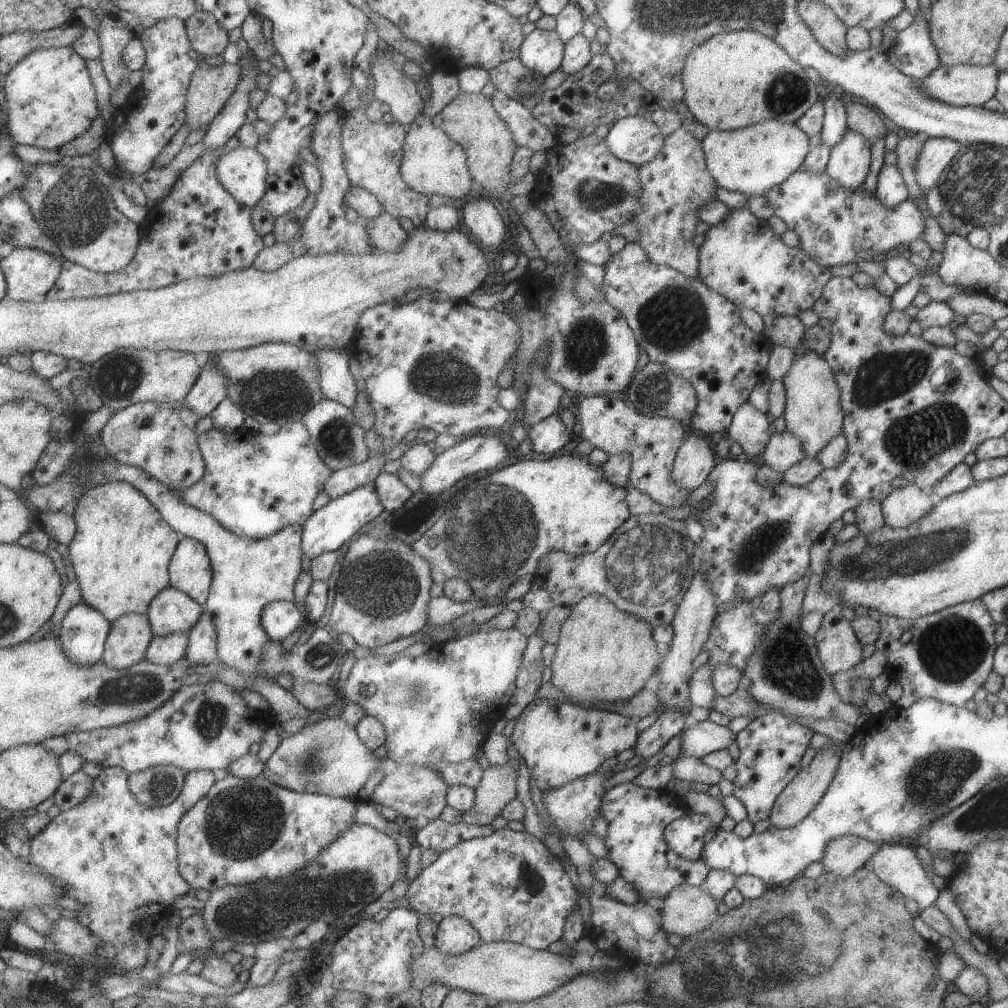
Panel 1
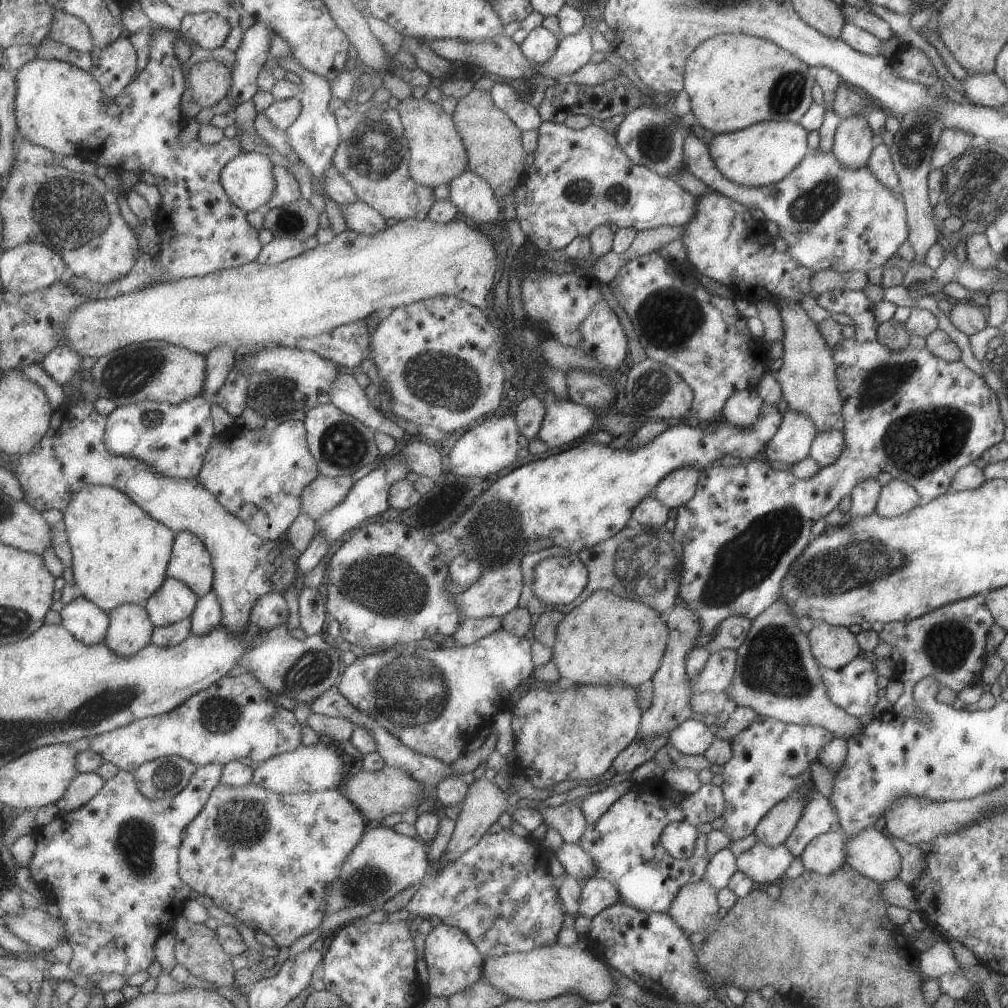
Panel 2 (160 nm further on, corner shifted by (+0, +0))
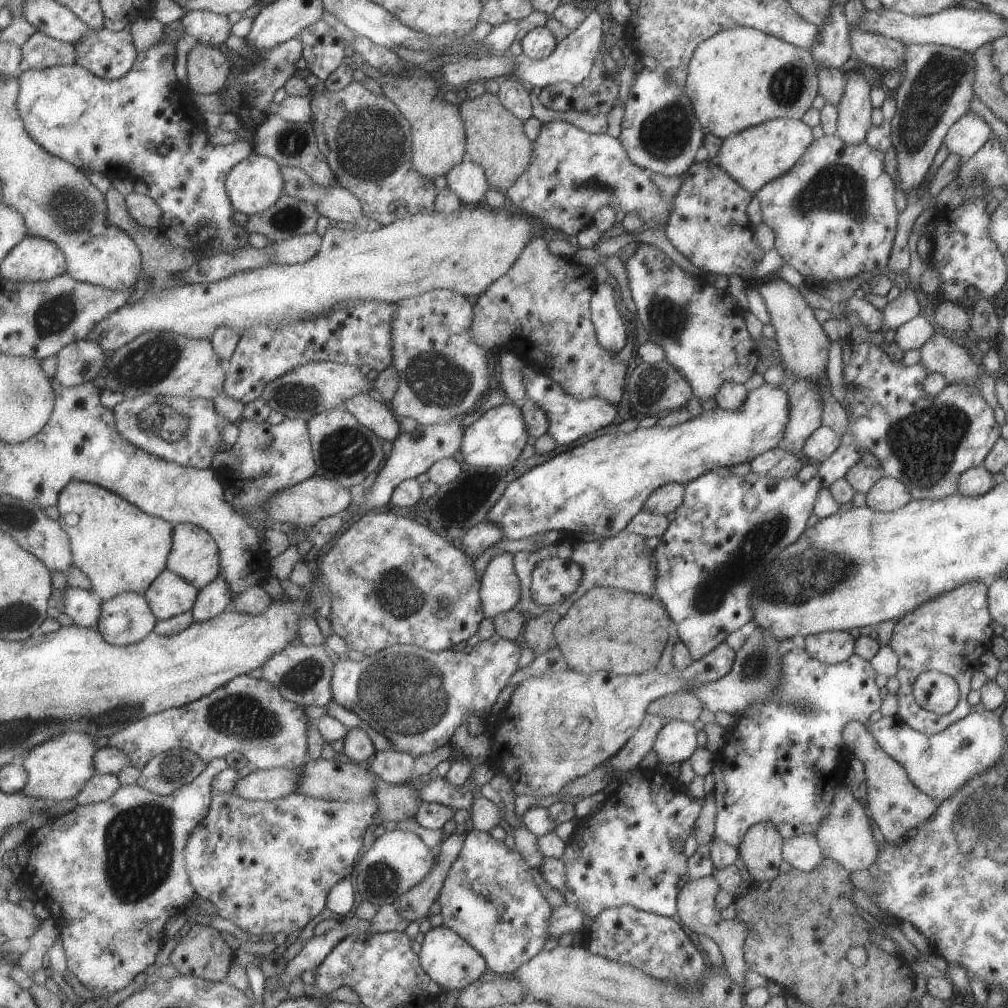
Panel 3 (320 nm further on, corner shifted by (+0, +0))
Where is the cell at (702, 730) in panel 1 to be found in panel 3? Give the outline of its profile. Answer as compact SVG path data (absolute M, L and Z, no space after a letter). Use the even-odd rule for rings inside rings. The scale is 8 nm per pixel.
M668 720L653 741L657 765L679 764L697 749L695 728L685 721Z

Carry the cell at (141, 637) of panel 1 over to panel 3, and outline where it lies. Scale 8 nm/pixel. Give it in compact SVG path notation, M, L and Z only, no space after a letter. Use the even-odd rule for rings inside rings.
M131 591L103 600L102 615L96 628L112 645L127 646L146 639L155 630L158 621L145 594Z

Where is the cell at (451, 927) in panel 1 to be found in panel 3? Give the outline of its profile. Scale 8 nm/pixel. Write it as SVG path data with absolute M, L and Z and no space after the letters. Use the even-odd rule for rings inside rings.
M442 924L431 928L426 934L419 953L423 968L435 982L438 982L447 993L462 991L464 988L479 980L487 970L488 962L485 957L458 932Z

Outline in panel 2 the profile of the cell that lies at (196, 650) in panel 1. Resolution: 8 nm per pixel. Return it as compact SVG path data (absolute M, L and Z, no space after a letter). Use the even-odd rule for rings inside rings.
M209 591L198 602L192 617L192 632L198 635L206 635L218 629L223 620L222 604L217 591Z

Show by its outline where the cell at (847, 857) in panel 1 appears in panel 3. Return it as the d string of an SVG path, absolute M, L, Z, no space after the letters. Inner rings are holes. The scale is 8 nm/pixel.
M803 833L791 839L785 839L781 845L781 858L793 869L808 871L822 861L821 849L815 835Z

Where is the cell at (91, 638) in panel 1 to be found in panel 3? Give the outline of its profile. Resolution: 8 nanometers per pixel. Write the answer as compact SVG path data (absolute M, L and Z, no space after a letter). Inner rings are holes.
M67 585L63 601L62 610L73 620L73 624L96 628L102 615L102 602L93 591Z

